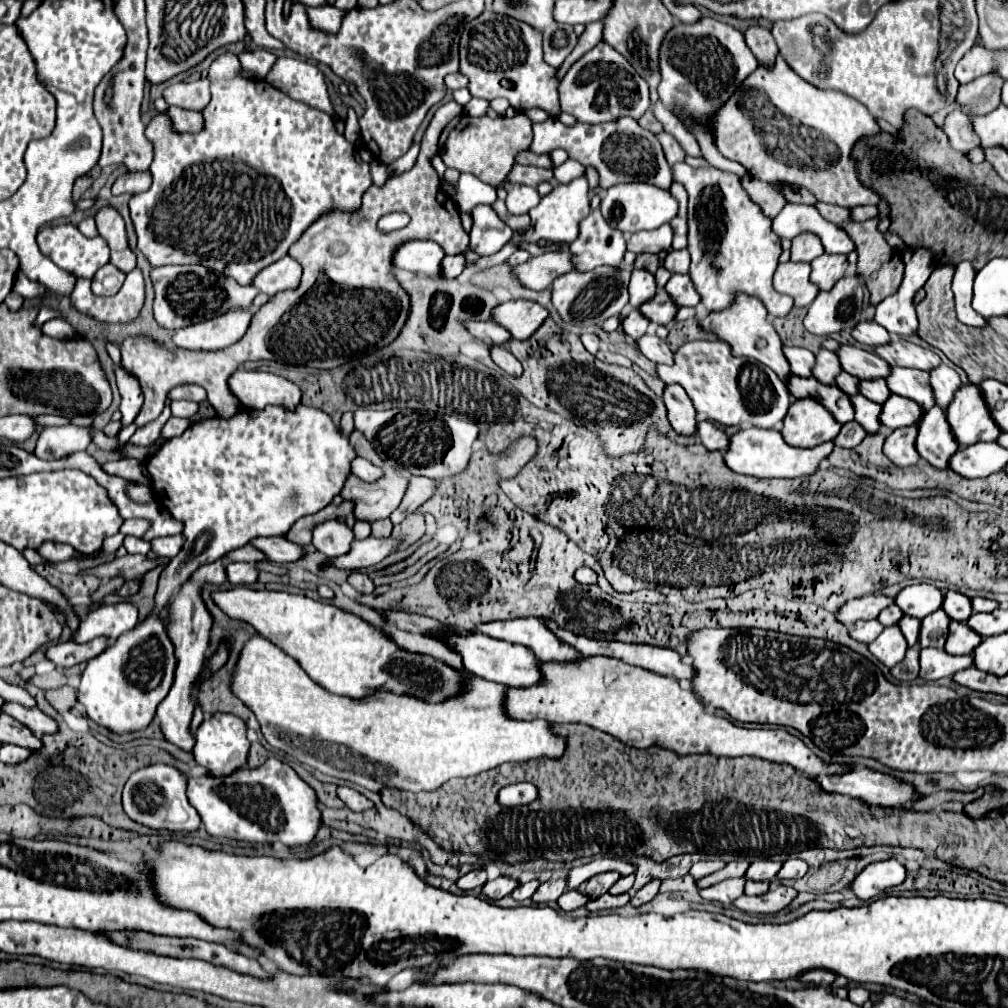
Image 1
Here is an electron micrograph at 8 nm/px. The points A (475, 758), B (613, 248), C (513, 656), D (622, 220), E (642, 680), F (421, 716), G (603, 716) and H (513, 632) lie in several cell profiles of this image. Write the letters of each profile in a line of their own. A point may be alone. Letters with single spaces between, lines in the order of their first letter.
A F
B
C
D
E G
H

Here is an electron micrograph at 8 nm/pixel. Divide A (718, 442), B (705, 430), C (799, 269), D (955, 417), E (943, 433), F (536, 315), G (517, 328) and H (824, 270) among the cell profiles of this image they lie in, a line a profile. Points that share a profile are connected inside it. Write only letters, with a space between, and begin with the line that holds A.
A B
C
D
E
F G
H

